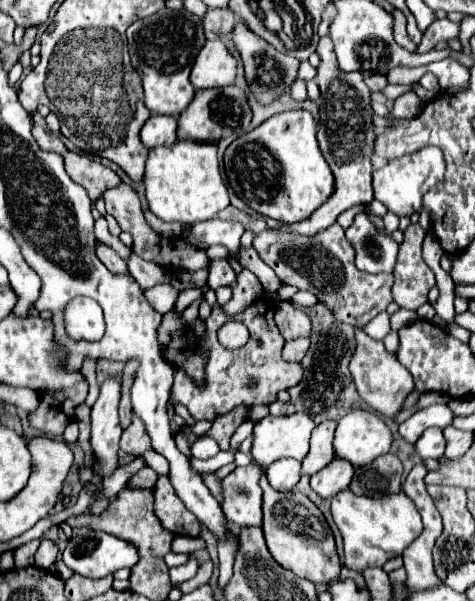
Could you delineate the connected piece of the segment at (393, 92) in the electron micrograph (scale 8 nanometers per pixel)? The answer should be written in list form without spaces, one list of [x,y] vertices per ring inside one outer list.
[[[388,84],[381,93],[387,97],[387,106],[392,108],[394,101],[396,98],[410,90],[412,90],[413,85],[390,85]]]

